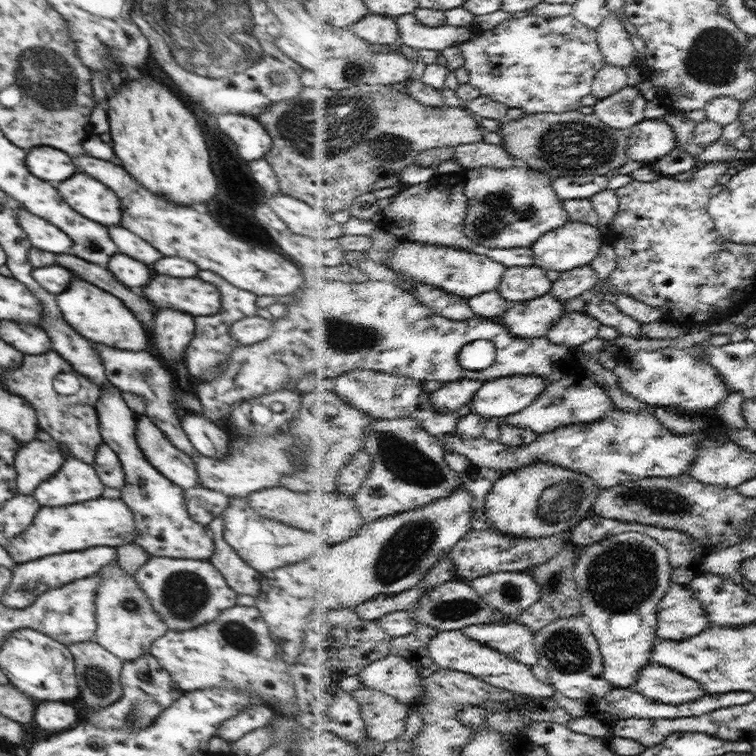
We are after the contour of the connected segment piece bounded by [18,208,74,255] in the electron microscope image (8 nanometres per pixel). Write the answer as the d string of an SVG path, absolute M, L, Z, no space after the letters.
M24 208L18 210L18 225L26 233L33 248L57 254L68 254L72 241L50 222L30 214Z

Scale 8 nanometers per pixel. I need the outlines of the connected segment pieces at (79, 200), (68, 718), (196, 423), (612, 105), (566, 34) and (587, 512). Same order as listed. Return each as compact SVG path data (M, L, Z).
M73 174L66 182L54 186L64 202L84 218L106 226L120 222L120 200L102 182L86 174Z
M42 701L37 706L31 727L36 724L42 730L33 728L35 731L56 734L68 729L72 730L78 722L78 712L68 702Z
M186 414L181 417L183 431L192 446L201 455L210 458L224 458L229 453L228 435L208 418L198 414Z
M630 85L610 98L602 99L594 109L606 124L629 133L631 128L647 119L646 109L650 101L640 88Z
M532 14L514 19L506 19L502 21L497 27L493 29L480 29L479 33L474 37L464 42L459 46L465 57L466 68L471 74L471 83L483 92L484 96L496 99L498 102L503 102L511 108L523 108L527 114L538 114L538 113L565 113L573 110L580 110L583 105L583 101L586 97L589 97L593 93L593 86L597 74L609 63L603 50L601 49L601 43L599 38L599 30L593 29L586 23L583 23L576 15L548 18L544 16L534 16Z
M533 462L514 472L504 474L490 492L485 511L489 527L520 538L546 538L569 534L575 526L592 516L600 495L595 478L549 462Z

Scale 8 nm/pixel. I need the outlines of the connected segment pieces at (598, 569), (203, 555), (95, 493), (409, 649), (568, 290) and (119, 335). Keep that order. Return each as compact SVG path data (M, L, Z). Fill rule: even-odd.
M626 531L622 534L612 536L606 540L597 542L586 547L586 552L580 557L580 562L577 566L577 581L578 588L583 594L584 614L590 619L593 631L601 643L601 649L605 655L605 677L614 683L616 688L633 688L637 685L641 677L642 670L644 670L653 660L654 651L659 638L659 608L664 597L669 593L670 587L673 585L673 561L670 556L670 551L653 536L642 534L638 531Z
M110 382L107 386L102 386L96 412L103 442L118 455L125 472L126 484L121 490L120 499L129 506L133 514L133 542L154 557L208 560L215 549L212 532L208 525L200 524L190 516L183 490L146 460L135 437L138 415L126 404L121 390Z
M60 446L59 449L65 458L61 469L57 473L54 473L48 480L41 482L37 490L34 490L33 497L41 506L68 506L102 497L102 492L105 490L105 487L98 478L94 465L78 460Z
M420 623L418 628L405 637L393 637L392 656L404 657L421 670L422 678L427 679L440 670L440 665L431 657L430 643L440 634L434 626Z
M590 265L567 271L562 273L555 282L553 293L567 303L593 290L598 280L600 280L600 274Z
M74 277L74 280L68 285L68 290L57 294L56 300L58 300L60 312L64 314L64 320L70 326L74 326L74 330L78 330L84 338L98 342L98 344L114 346L120 350L146 350L148 336L146 336L142 324L116 296L112 296L84 280L76 280Z

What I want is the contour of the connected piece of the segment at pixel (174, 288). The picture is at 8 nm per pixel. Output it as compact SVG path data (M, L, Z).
M156 276L146 288L144 296L156 308L172 308L192 316L210 316L220 312L220 292L216 286L200 278L172 278Z

